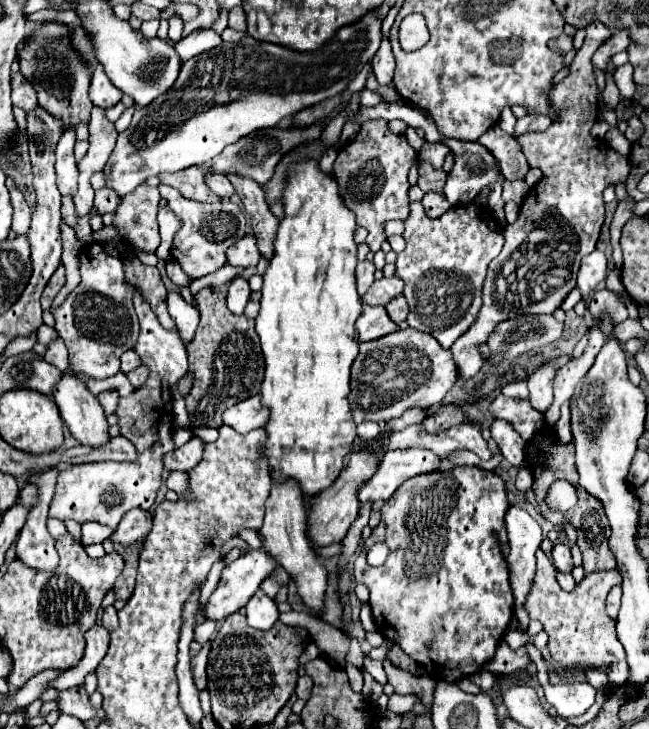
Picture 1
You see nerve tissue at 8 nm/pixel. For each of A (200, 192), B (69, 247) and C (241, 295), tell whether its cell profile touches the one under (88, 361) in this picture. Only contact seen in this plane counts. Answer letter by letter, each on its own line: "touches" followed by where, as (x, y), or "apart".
A: apart
B: touches (76, 286)
C: apart

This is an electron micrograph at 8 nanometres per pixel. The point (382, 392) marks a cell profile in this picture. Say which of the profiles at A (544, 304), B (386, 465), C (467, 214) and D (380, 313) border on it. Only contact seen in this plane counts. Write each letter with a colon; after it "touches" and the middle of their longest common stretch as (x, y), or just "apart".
A: touches (454, 364)
B: apart
C: touches (431, 336)
D: touches (379, 337)

